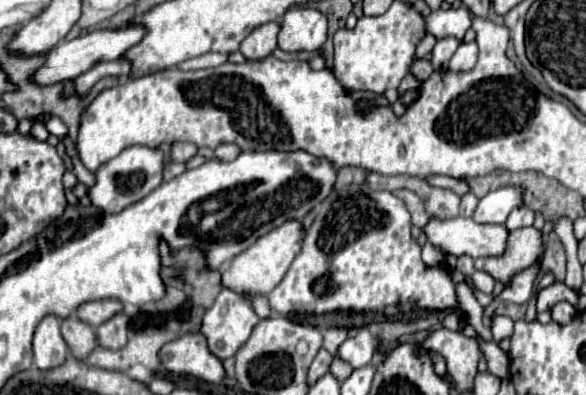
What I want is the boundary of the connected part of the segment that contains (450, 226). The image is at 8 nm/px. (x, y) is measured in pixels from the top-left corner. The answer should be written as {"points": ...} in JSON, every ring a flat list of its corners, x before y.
{"points":[[454,217,454,219,432,219,426,227,424,233,428,235,428,241,440,247,448,255,470,255,470,257,500,257,506,251,506,241,508,241,508,229,504,225,480,225,470,217]]}

